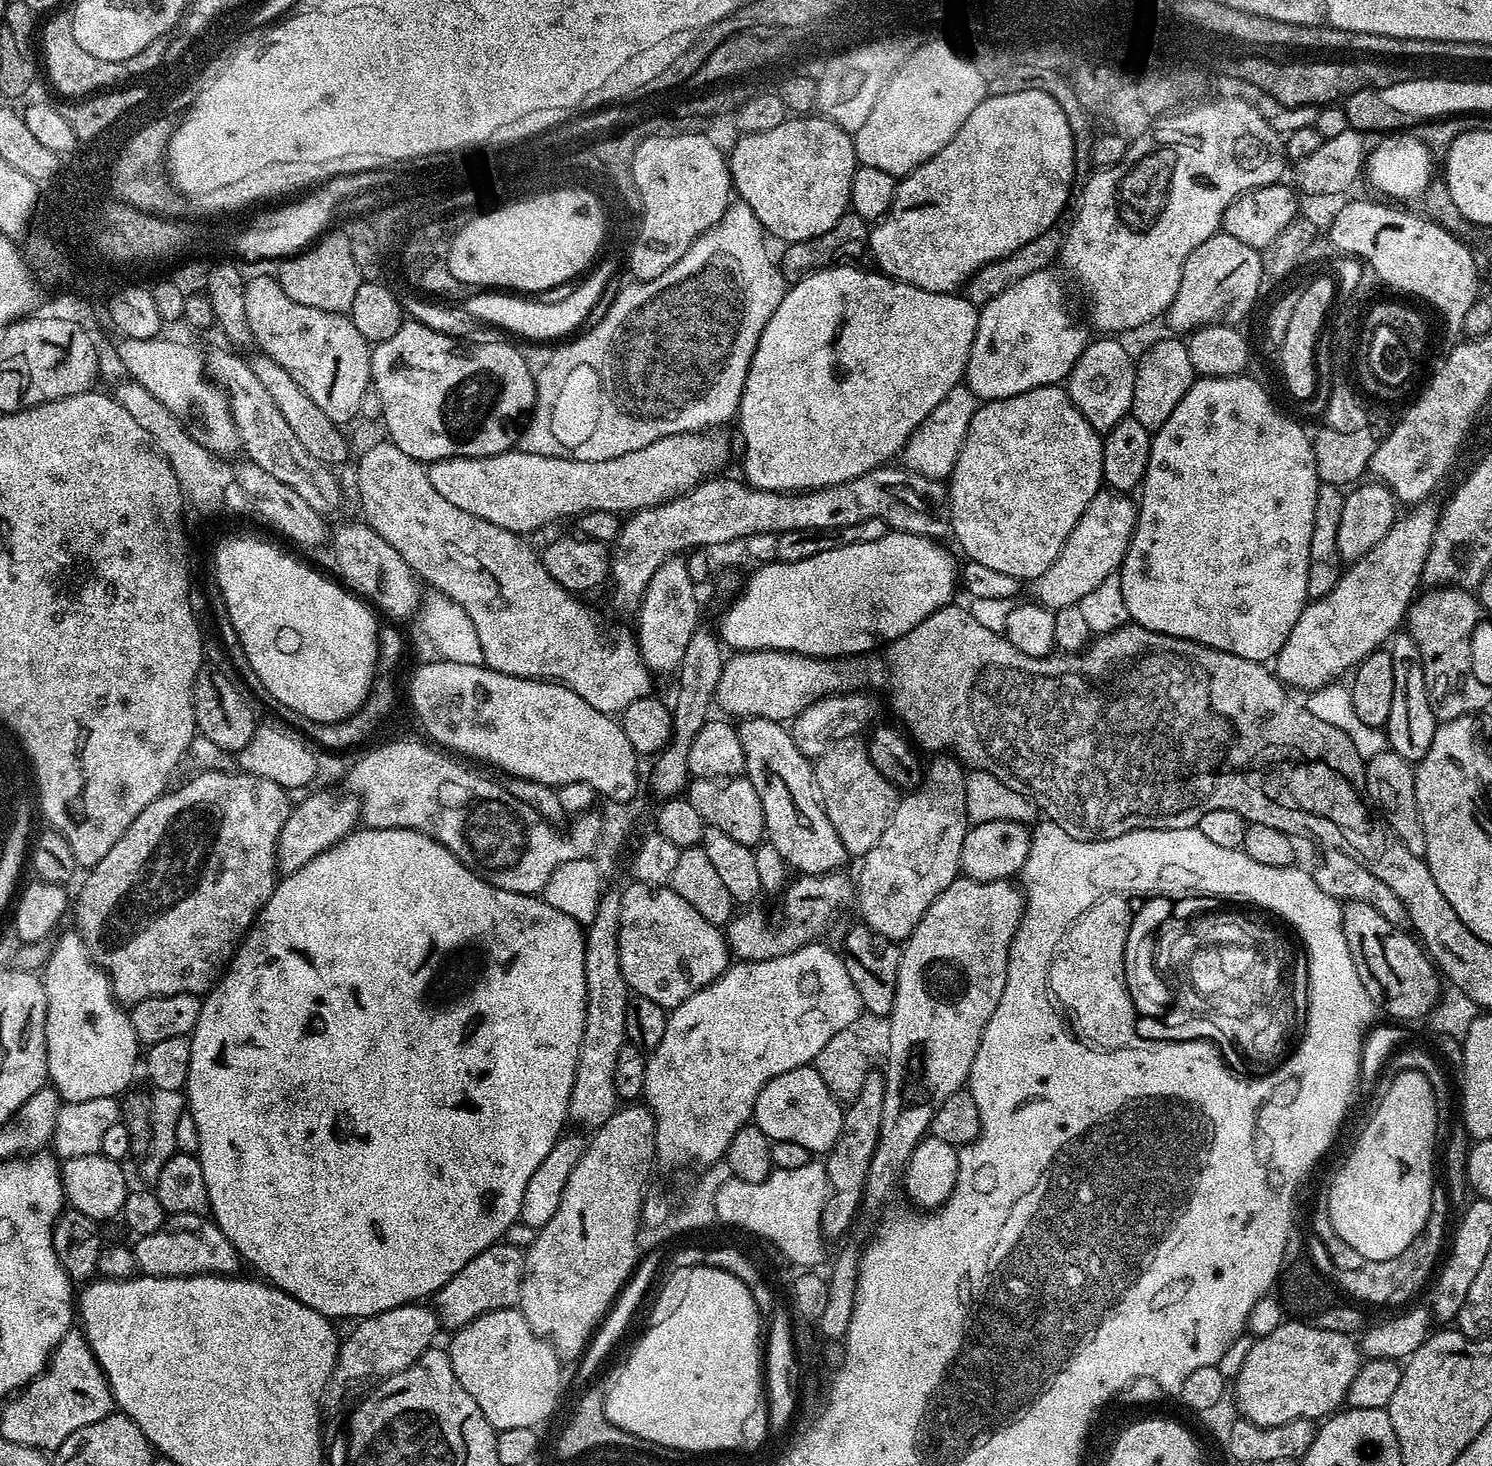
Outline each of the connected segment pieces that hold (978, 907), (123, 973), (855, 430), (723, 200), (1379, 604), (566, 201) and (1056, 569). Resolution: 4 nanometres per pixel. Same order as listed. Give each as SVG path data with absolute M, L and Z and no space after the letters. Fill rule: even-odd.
M958 878L953 884L946 886L946 890L942 890L942 894L938 894L938 898L934 898L934 902L926 910L926 914L922 914L918 926L914 926L914 930L908 935L908 939L903 941L900 954L900 965L898 966L897 990L894 994L894 1004L892 1012L886 1017L886 1023L888 1023L888 1061L885 1062L884 1068L882 1067L882 1075L884 1078L882 1122L880 1123L878 1146L874 1146L874 1158L870 1158L870 1174L866 1174L864 1203L862 1205L865 1213L867 1211L878 1211L880 1203L887 1198L888 1191L890 1191L895 1184L897 1187L897 1185L901 1183L904 1167L908 1164L910 1154L920 1145L921 1140L929 1135L932 1119L938 1110L938 1106L942 1106L942 1102L946 1102L946 1098L950 1098L950 1094L961 1091L961 1089L967 1085L970 1066L974 1066L974 1054L978 1054L978 1046L982 1042L982 1034L986 1030L986 1022L990 1022L990 1014L994 1014L994 1009L998 1007L998 1001L1002 999L1002 990L1006 990L1008 951L1012 945L1014 934L1020 925L1020 919L1022 918L1023 913L1024 894L1012 880L982 882L981 880Z
M239 770L204 772L201 776L186 781L181 788L174 788L165 791L164 795L154 802L150 802L150 806L146 806L146 810L142 810L142 814L138 814L138 818L134 818L134 822L128 827L126 834L122 834L122 838L118 838L118 842L114 842L114 846L110 846L110 854L106 854L106 858L102 858L102 862L94 865L85 875L88 877L85 878L84 885L80 888L80 897L76 900L76 928L80 931L85 950L88 951L85 952L87 959L91 960L97 969L108 977L108 982L112 986L112 995L124 1006L131 1006L155 996L169 996L170 994L200 996L209 992L212 985L224 975L228 961L240 947L240 941L252 927L252 922L258 913L264 909L264 903L270 898L270 894L278 883L276 843L280 840L280 831L290 811L289 793L286 789L266 778L249 776L247 772ZM148 862L154 862L154 864L160 862L160 878L140 878L140 870ZM188 874L202 874L202 880L200 880L198 888L190 894L190 898L188 898ZM172 886L178 886L178 890L176 890L178 894L184 892L180 902L178 902L178 898L172 900Z
M837 266L835 268L822 268L819 272L809 272L806 276L801 276L795 281L796 284L787 289L782 298L782 302L778 302L778 310L774 310L774 314L770 314L770 322L766 322L766 326L762 330L762 334L758 338L758 346L754 350L754 358L750 362L750 370L746 374L746 382L744 389L740 395L740 406L738 409L738 421L740 420L740 440L744 443L744 473L743 479L751 484L754 488L761 488L767 492L812 492L816 488L825 488L826 486L838 486L847 480L858 478L862 474L872 472L875 468L883 468L889 462L901 455L906 446L906 442L914 434L914 430L922 423L926 422L926 418L934 410L934 406L938 406L946 398L946 394L950 394L950 390L954 390L954 386L961 383L964 379L964 371L968 365L968 355L970 354L970 346L976 337L978 330L978 318L980 313L977 305L963 295L956 292L931 292L930 290L922 290L913 284L903 284L900 280L893 280L891 276L885 276L879 270L871 270L860 268L864 266Z
M702 133L694 134L677 134L674 137L656 137L648 140L644 144L644 148L637 155L637 181L638 194L643 194L646 206L646 214L644 216L644 236L638 236L638 242L630 247L632 254L632 272L637 281L649 280L650 278L658 278L658 274L666 274L666 270L670 270L670 266L674 266L674 262L678 262L678 258L682 258L682 254L686 254L686 250L690 250L690 246L701 236L706 230L710 230L722 218L722 214L727 210L730 201L734 196L732 187L732 176L728 172L728 162L725 153L720 153L720 148L711 140L712 136Z
M1421 502L1409 507L1405 512L1408 513L1405 516L1403 513L1396 519L1390 526L1386 538L1382 538L1382 542L1378 542L1378 546L1374 546L1370 554L1355 561L1349 567L1352 569L1349 572L1347 569L1341 575L1334 590L1330 590L1330 594L1304 605L1302 614L1298 614L1298 622L1294 622L1294 630L1290 630L1290 638L1286 638L1282 650L1274 658L1274 675L1281 684L1292 690L1305 688L1304 692L1308 694L1316 689L1325 688L1339 681L1343 672L1351 673L1371 652L1387 645L1397 629L1405 623L1408 606L1422 584L1426 558L1434 542L1438 508L1437 505L1432 505L1432 502Z
M562 189L552 192L548 196L539 196L539 198L526 198L525 204L517 204L515 206L502 206L502 210L481 211L473 220L468 220L463 225L459 225L458 231L451 237L448 246L448 269L450 274L462 286L468 284L481 284L479 287L484 290L515 290L520 294L544 294L547 288L556 288L559 284L564 284L567 280L575 281L577 279L576 272L583 273L585 271L584 264L591 265L593 263L592 256L596 256L600 252L600 226L602 227L601 208L596 205L595 198L579 193L574 189Z
M1111 490L1097 492L1090 506L1082 510L1082 518L1078 518L1074 530L1070 530L1070 538L1066 538L1062 550L1058 550L1058 558L1054 558L1050 570L1035 581L1035 599L1045 608L1055 610L1079 604L1086 594L1090 594L1090 590L1102 586L1104 579L1113 575L1124 561L1136 529L1137 511L1137 501L1131 495Z

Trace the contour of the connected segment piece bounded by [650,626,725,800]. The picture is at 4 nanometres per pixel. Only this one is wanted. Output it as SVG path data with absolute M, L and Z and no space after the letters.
M698 626L691 635L689 645L680 663L676 678L678 678L678 692L675 702L672 702L672 739L668 747L659 753L653 761L654 768L650 776L650 784L661 799L677 797L685 791L690 780L688 760L690 745L698 730L709 719L709 710L715 699L718 682L721 680L725 657L722 654L722 644L717 635L705 626Z

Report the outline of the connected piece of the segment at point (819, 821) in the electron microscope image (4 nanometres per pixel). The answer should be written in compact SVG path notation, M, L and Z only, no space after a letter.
M757 716L741 719L738 731L746 754L746 778L762 801L766 840L778 850L789 869L797 868L804 876L841 871L844 863L849 863L848 851L842 846L842 838L838 838L838 830L826 818L813 761L794 746L791 731L779 720Z

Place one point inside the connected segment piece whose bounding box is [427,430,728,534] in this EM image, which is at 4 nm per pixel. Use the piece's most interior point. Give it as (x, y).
(520, 491)

